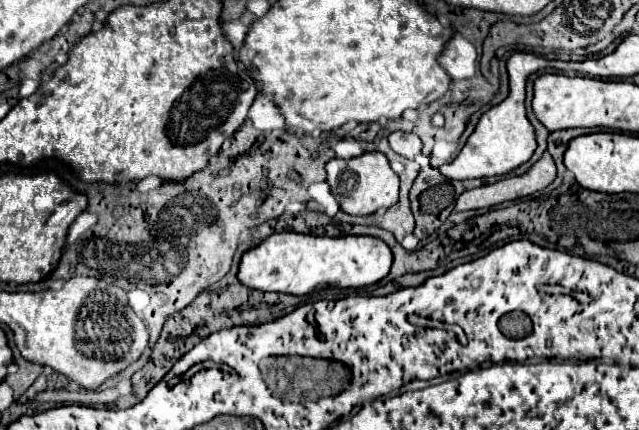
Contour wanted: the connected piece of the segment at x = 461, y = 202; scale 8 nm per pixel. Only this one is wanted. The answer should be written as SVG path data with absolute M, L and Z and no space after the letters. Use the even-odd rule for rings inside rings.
M548 152L542 154L542 158L522 176L516 178L504 178L494 184L486 184L480 188L474 188L470 192L464 192L456 200L456 212L464 210L478 210L478 208L490 208L496 204L502 204L506 200L518 200L524 196L530 196L548 184L552 184L556 178L556 164Z

